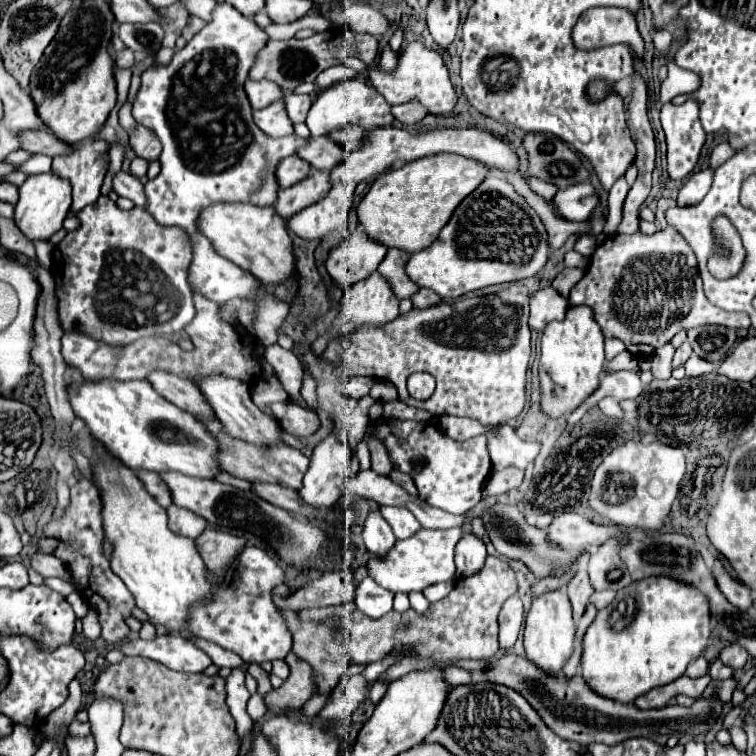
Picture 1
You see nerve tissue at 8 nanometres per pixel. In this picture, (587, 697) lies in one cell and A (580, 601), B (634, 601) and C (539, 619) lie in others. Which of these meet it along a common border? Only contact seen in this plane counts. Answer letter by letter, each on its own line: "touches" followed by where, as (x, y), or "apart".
A: apart
B: touches (601, 694)
C: touches (539, 668)

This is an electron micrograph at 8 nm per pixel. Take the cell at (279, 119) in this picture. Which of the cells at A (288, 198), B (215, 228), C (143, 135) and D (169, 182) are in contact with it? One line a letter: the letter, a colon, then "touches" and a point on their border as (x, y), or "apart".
A: apart
B: apart
C: apart
D: touches (266, 133)

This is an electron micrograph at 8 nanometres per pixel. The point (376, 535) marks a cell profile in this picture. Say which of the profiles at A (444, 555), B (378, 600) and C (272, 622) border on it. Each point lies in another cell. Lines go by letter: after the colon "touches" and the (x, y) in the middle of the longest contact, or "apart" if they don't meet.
A: touches (384, 553)
B: apart
C: apart

